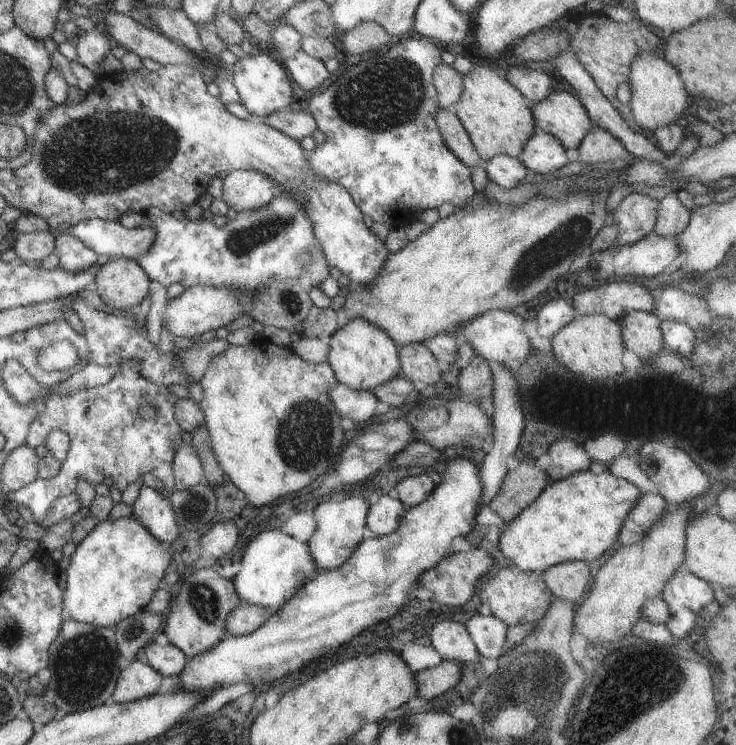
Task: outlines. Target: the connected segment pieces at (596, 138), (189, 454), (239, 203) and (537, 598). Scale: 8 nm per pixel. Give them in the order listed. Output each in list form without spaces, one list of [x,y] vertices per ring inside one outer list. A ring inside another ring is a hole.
[[[595,125],[591,126],[576,149],[576,160],[583,164],[629,159],[620,141]]]
[[[181,443],[172,458],[173,491],[182,491],[204,483],[201,461],[189,444]]]
[[[232,170],[222,179],[220,199],[235,212],[253,212],[265,206],[275,193],[275,184],[264,174]]]
[[[515,565],[499,569],[494,576],[483,584],[479,590],[481,604],[487,604],[491,614],[508,627],[519,623],[536,624],[549,608],[552,594],[547,590],[541,573],[537,571],[522,571]]]

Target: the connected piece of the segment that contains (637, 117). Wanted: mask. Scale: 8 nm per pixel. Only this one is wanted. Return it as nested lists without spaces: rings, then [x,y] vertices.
[[[641,52],[630,62],[628,74],[630,118],[643,134],[649,135],[663,156],[667,157],[683,140],[683,132],[674,124],[677,117],[691,102],[683,81],[667,61],[658,58],[655,52]]]

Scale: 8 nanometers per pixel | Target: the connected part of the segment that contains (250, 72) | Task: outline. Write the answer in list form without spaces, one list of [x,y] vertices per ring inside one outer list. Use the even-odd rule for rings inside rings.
[[[252,52],[237,58],[231,66],[232,72],[229,76],[231,84],[235,87],[239,102],[246,108],[254,119],[260,119],[279,109],[289,107],[291,104],[291,87],[287,80],[286,70],[281,68],[277,62],[267,55],[267,52]]]

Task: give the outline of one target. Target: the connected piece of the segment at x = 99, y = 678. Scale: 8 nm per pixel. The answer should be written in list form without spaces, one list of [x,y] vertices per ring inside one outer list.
[[[64,619],[58,631],[57,638],[48,648],[46,668],[51,678],[41,694],[43,700],[66,714],[103,705],[113,692],[117,675],[125,664],[115,646],[113,626],[96,627]]]

